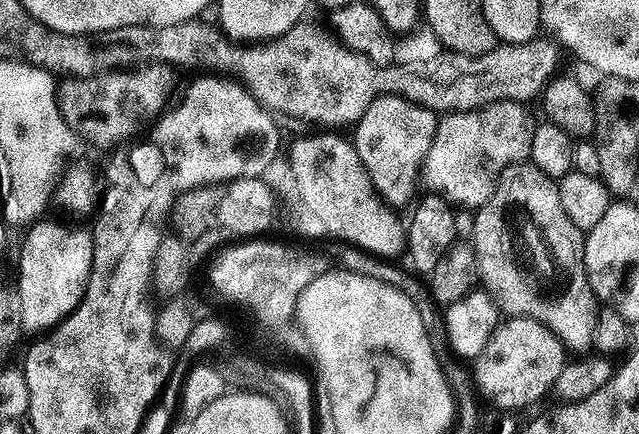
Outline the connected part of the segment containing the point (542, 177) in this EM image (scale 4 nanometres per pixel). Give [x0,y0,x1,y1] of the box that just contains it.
[471,163,599,350]

